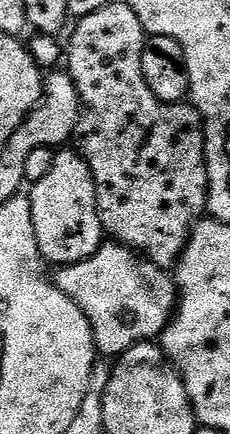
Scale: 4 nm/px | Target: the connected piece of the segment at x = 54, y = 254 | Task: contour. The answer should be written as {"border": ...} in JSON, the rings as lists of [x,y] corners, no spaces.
{"border":[[[56,150],[53,169],[49,169],[49,173],[45,173],[45,177],[41,177],[41,181],[33,184],[30,190],[33,229],[37,233],[39,254],[48,264],[80,263],[103,246],[105,232],[97,209],[93,173],[78,150]]]}

